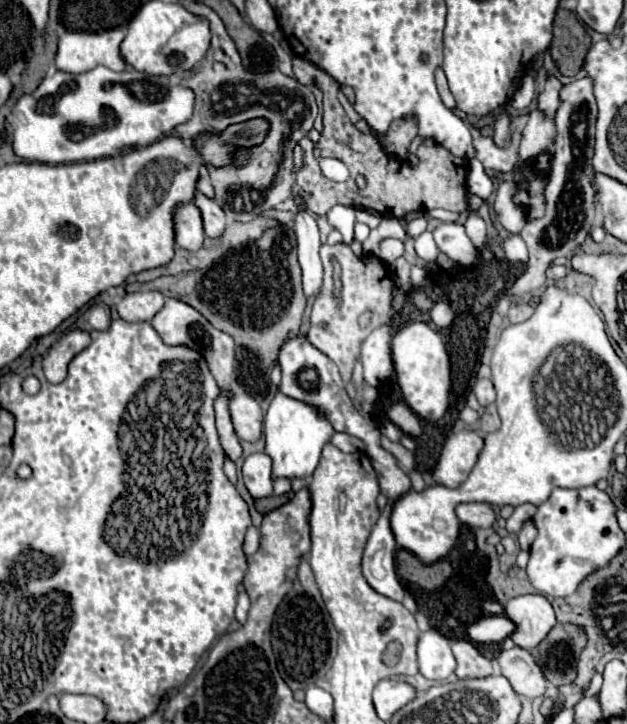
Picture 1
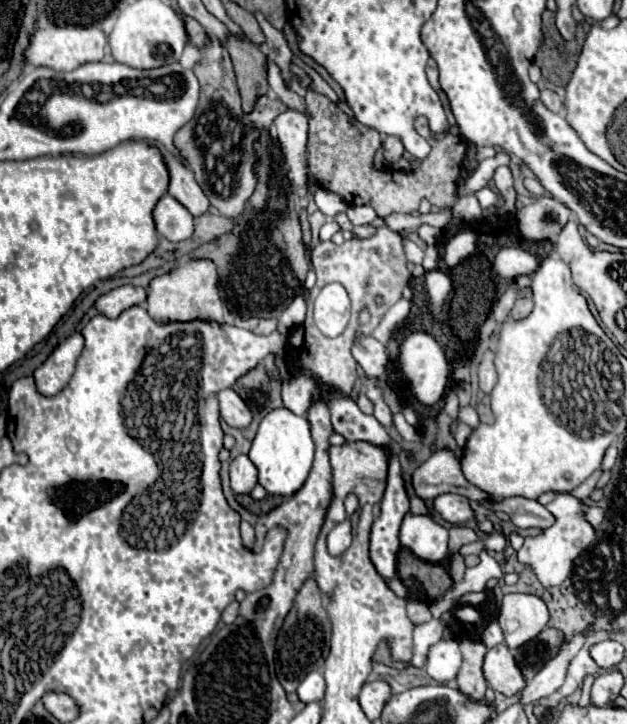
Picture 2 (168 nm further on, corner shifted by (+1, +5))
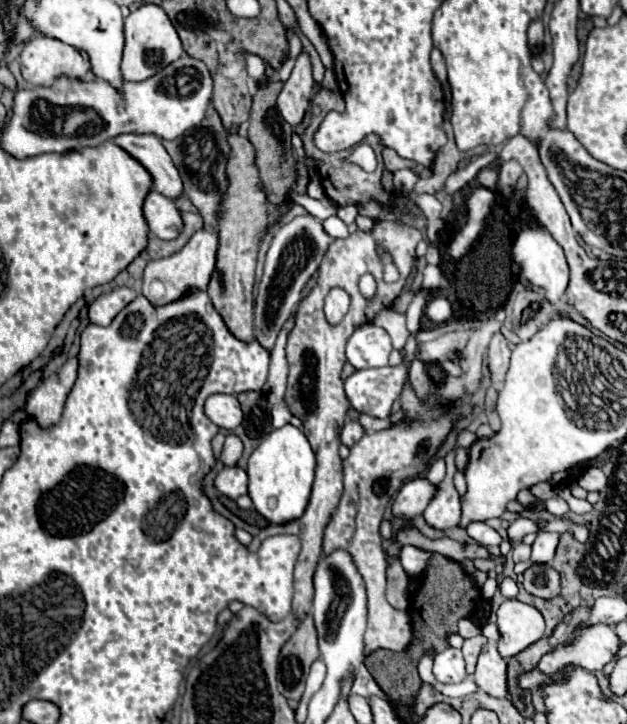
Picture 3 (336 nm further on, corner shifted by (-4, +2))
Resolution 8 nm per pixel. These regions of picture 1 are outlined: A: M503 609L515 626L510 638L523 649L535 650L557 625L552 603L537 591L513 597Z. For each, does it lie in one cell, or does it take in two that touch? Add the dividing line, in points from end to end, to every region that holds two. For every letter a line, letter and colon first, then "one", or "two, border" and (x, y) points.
A: one

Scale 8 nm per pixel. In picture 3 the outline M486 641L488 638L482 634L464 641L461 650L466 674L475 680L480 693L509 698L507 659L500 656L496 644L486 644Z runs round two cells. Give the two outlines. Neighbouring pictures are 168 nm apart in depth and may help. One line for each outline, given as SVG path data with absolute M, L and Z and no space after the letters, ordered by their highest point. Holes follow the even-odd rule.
M482 634L476 635L475 637L472 637L472 639L466 639L466 641L464 641L461 650L465 659L467 676L474 676L474 672L476 672L478 657L482 652L482 648L487 645L486 641L488 641L488 638L484 637Z
M487 643L482 648L472 678L480 693L494 698L509 698L508 662L500 656L496 644Z

